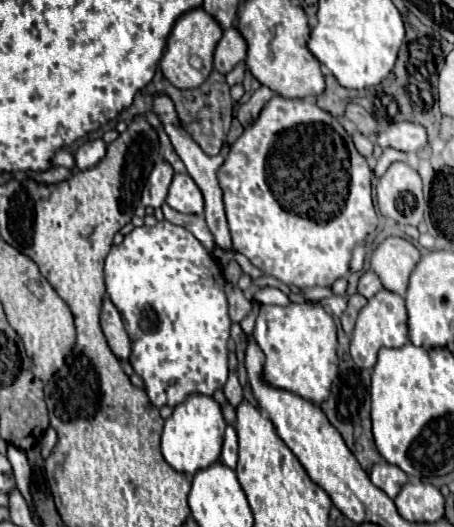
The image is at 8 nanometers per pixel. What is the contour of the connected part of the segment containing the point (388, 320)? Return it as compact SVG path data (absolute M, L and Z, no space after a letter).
M382 289L372 299L368 299L364 309L358 313L356 327L350 339L350 355L358 367L372 369L380 347L402 347L406 341L408 341L408 327L406 327L404 299L396 293Z

